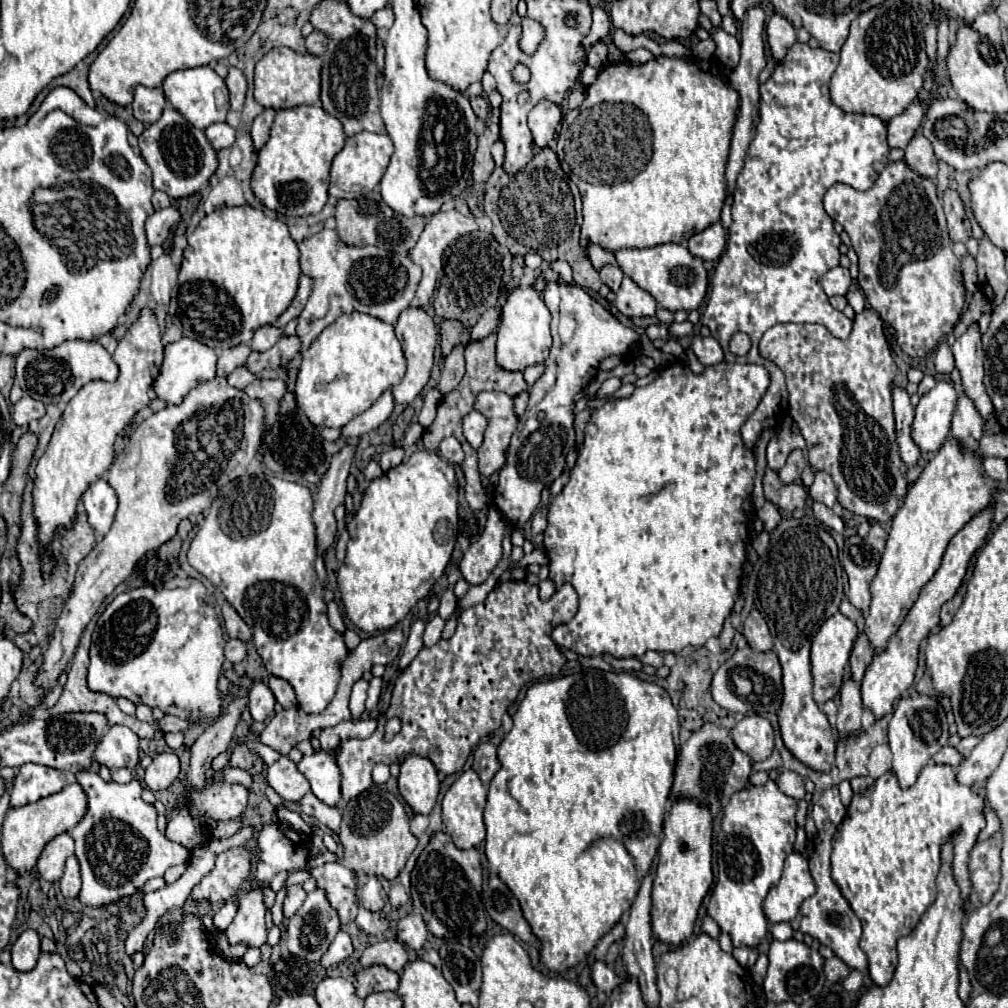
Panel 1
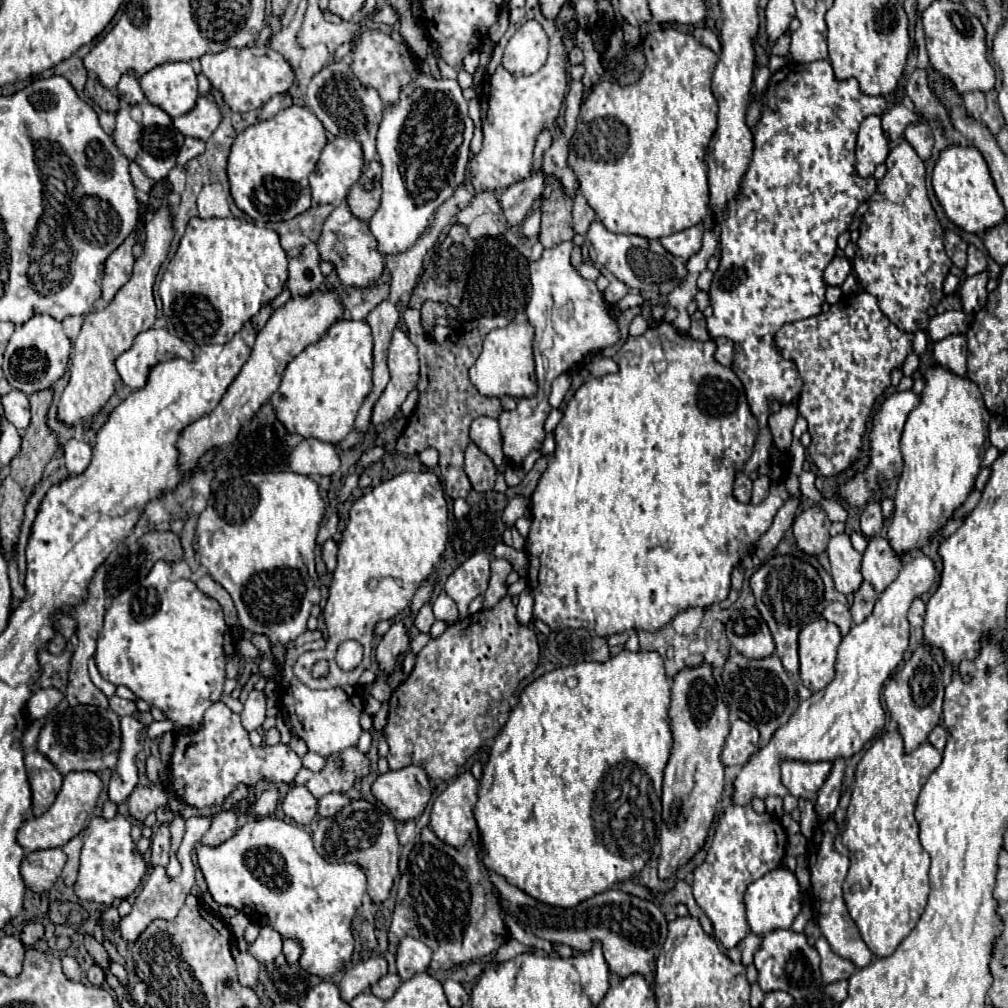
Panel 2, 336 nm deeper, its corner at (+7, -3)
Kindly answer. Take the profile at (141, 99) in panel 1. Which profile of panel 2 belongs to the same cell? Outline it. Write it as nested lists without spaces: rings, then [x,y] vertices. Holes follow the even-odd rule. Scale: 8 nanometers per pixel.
[[[123,74],[119,84],[117,84],[117,96],[123,104],[139,104],[145,100],[145,94],[137,82],[137,78]]]

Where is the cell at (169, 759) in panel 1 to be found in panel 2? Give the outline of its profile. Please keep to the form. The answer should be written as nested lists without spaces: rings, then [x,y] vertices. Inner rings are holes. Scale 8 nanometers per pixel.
[[[137,786],[127,800],[131,818],[139,822],[143,822],[147,814],[155,812],[165,804],[167,804],[167,792],[161,786]]]

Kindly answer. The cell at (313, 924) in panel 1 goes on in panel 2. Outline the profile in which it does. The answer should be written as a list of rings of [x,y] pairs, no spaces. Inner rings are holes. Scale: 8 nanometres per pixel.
[[[285,940],[283,942],[283,954],[285,954],[285,958],[287,958],[287,964],[295,964],[297,960],[299,960],[299,956],[301,956],[301,946],[297,944],[297,942],[293,942],[293,940]]]

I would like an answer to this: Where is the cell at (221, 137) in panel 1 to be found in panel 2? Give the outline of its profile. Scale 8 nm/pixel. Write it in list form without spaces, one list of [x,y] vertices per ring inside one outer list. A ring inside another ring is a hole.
[[[185,138],[179,154],[177,154],[177,160],[175,160],[175,166],[177,168],[183,168],[191,158],[199,156],[201,152],[205,150],[205,142],[203,140],[197,140],[197,138]]]

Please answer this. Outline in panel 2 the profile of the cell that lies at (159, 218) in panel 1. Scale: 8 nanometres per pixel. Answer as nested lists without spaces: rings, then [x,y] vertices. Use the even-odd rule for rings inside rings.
[[[131,234],[117,250],[113,250],[109,254],[109,258],[105,260],[105,274],[103,274],[103,300],[109,302],[115,292],[127,284],[127,280],[131,278],[131,270],[133,270],[133,264],[135,264],[135,258],[133,258],[133,252],[131,252],[131,246],[135,244],[135,236]]]

